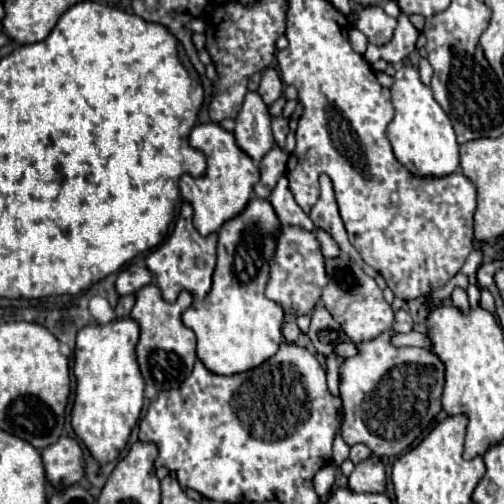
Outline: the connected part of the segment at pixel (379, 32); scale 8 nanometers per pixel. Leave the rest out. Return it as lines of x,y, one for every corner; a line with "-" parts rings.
364,7
360,11
350,11
352,23
356,29
360,29
370,43
374,45
386,45
392,39
392,33
396,29
396,19
388,17
382,7

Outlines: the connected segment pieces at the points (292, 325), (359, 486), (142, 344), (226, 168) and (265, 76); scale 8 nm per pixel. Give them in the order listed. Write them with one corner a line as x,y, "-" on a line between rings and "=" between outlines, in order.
286,321
286,323
282,325
282,335
286,337
288,343
294,343
294,341
300,337
300,329
298,329
296,321
=
376,455
358,463
348,477
348,489
354,493
384,493
386,491
386,473
384,465
=
150,283
142,287
136,293
136,305
130,313
130,317
140,325
140,341
136,345
138,365
142,371
142,377
146,385
156,387
156,391
162,391
162,385
166,387
178,387
192,371
196,361
196,335
192,329
182,325
182,313
192,305
192,295
188,291
182,291
176,299
176,303
166,303
162,299
162,293
158,285
=
218,123
196,125
190,133
190,145
206,155
208,169
202,177
182,175
180,193
194,209
194,227
198,229
198,233
210,235
216,233
222,227
222,223
234,219
234,215
240,215
244,211
246,203
252,197
254,183
258,183
260,171
254,165
254,161
236,145
234,135
222,129
=
266,69
262,73
262,81
260,81
260,87
258,87
258,93
262,97
262,101
266,105
272,105
280,95
282,95
282,81
280,81
280,75
276,69

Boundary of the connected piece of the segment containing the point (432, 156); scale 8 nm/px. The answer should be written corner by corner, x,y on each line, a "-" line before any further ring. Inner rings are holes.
412,65
400,67
390,91
396,115
386,129
386,137
394,149
394,157
416,177
446,177
456,173
460,155
454,127
444,109
434,101
430,87
420,81
418,69

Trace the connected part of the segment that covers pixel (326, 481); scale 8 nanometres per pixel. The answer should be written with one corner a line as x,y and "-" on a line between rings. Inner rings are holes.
334,465
322,467
322,471
318,471
318,475
314,477
316,493
318,493
320,497
330,495
330,491
332,491
332,487
334,487
334,479
336,479
336,467
334,467

